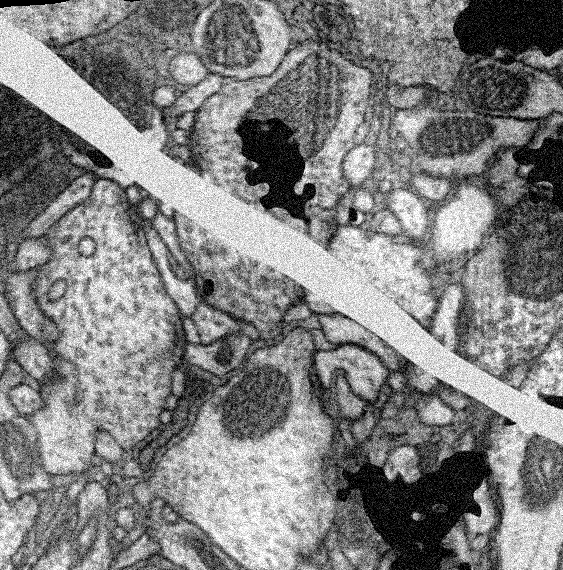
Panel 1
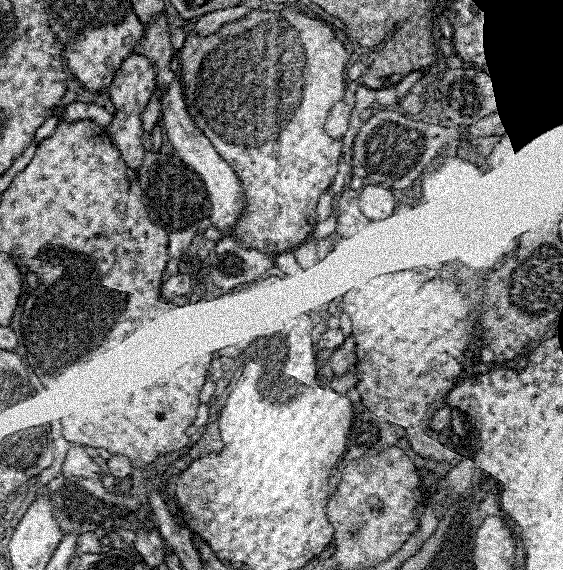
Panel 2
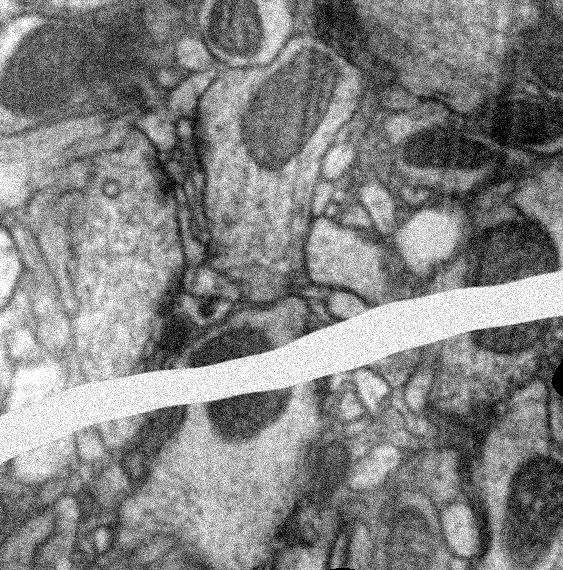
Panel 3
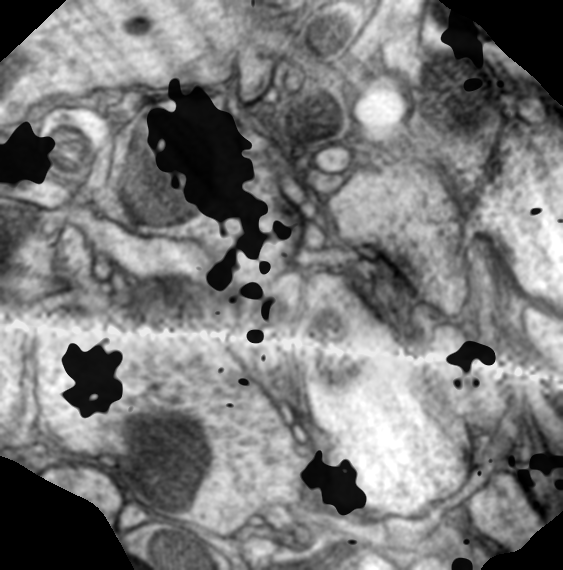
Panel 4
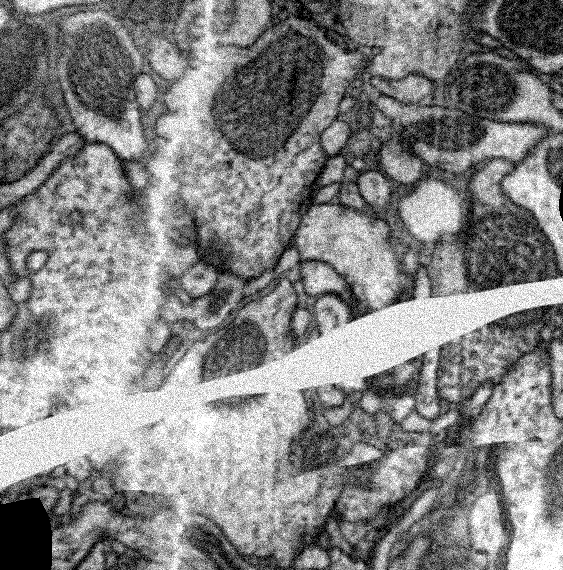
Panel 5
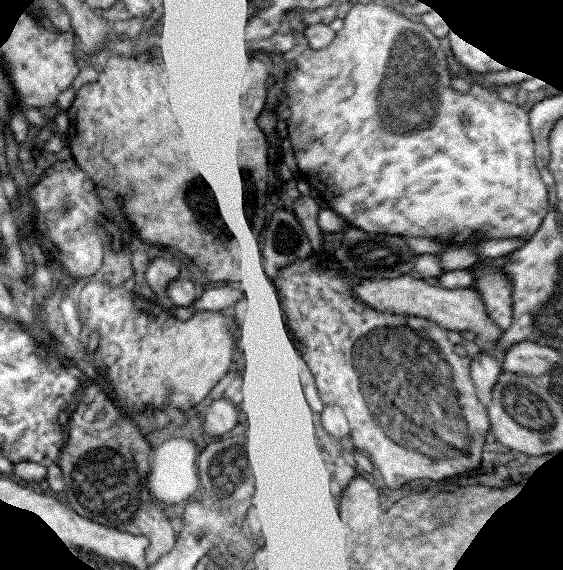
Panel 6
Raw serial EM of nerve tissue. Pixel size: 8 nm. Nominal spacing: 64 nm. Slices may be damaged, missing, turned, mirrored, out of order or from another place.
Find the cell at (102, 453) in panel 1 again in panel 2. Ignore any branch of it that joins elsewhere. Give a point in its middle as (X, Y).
(120, 468)

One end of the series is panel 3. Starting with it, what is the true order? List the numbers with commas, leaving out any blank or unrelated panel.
3, 1, 5, 6, 4, 2

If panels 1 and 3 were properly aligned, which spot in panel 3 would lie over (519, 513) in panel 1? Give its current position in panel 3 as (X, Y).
(507, 552)

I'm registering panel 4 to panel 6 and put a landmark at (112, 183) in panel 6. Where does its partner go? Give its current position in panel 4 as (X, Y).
(430, 395)

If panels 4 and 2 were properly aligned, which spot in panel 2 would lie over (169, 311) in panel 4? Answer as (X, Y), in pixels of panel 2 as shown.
(177, 198)

